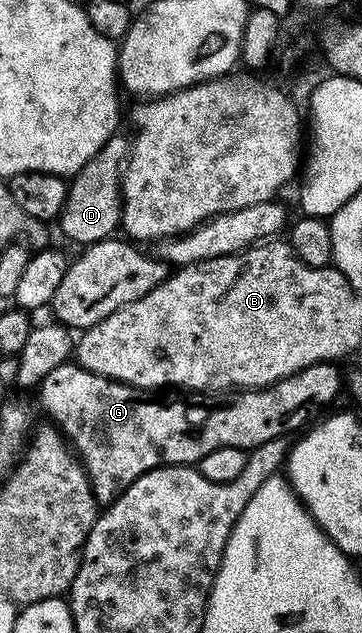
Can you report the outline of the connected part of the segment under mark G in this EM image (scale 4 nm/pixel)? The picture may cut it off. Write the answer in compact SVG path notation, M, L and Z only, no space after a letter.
M67 362L56 366L52 374L45 376L36 385L36 393L38 392L43 410L51 416L47 417L57 425L71 449L82 461L86 477L90 479L94 499L99 505L109 506L117 496L124 494L124 490L128 490L128 486L132 486L132 482L136 482L136 478L148 474L153 468L194 466L217 448L259 448L264 442L272 442L272 438L288 436L305 429L315 419L313 416L325 404L332 403L338 392L340 396L343 391L344 376L340 368L338 372L338 367L334 362L313 364L275 384L269 384L266 388L223 390L215 394L193 390L134 388L131 384L92 374L76 362Z

